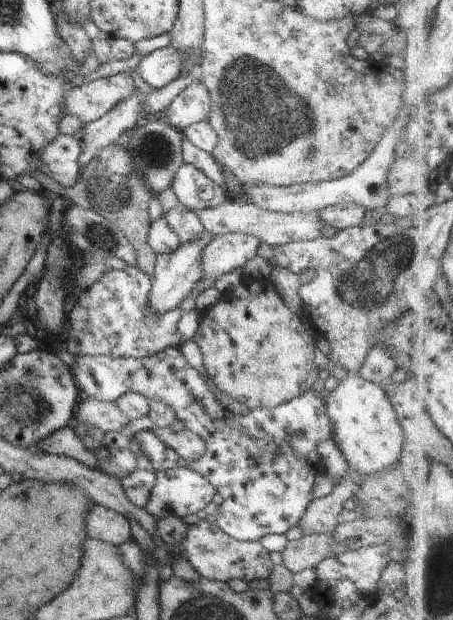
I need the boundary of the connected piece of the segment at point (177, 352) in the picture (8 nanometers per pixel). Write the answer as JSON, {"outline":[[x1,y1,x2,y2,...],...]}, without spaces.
{"outline":[[168,347,162,349,160,352,147,356,146,358,116,358,113,356,106,356,101,354,98,356,74,356,74,358,76,361,75,367,71,368,70,372,74,377,78,389,81,389,81,392,83,393,85,392,87,397,108,402,115,402,124,393,135,392,145,396,148,400,151,398,159,398,160,400,163,400,168,406,172,407,176,417,183,421,187,429,190,429,193,433,196,433,199,435,199,437,202,437,205,440,206,452,196,460,187,461,186,459,183,459,171,446,163,443,163,441,156,441,153,439,151,431,142,431,140,436,138,436,138,438,141,440,140,449,151,460,155,472,161,470,172,470,175,468,189,468,199,472,203,477,205,477,205,479,209,480,209,483,211,483,211,485,213,485,213,487,216,489,216,493,220,493,221,497,223,497,223,502,218,505,218,512,215,514,216,524,219,526,221,531,224,531,227,535,230,535,236,540,253,541,260,540,262,537,265,537,269,534,285,534,289,528,297,526,298,521,301,521,307,506,314,500,313,495,311,494,311,488,313,487,315,477,317,477,318,474,324,473,322,461,320,460,320,455,317,451,317,444,319,442,324,442,326,439,332,437,331,422,326,412,324,393,315,391,314,389,307,390,303,395,293,398,291,401,281,404,280,406,274,408,255,408,254,410,249,410,249,413,245,415,240,415,230,412,227,410,227,408,224,408,219,403,218,399,215,398,215,394,203,381,202,376,197,372,197,370,195,370,195,368,191,366,191,364,187,362,179,347]]}

